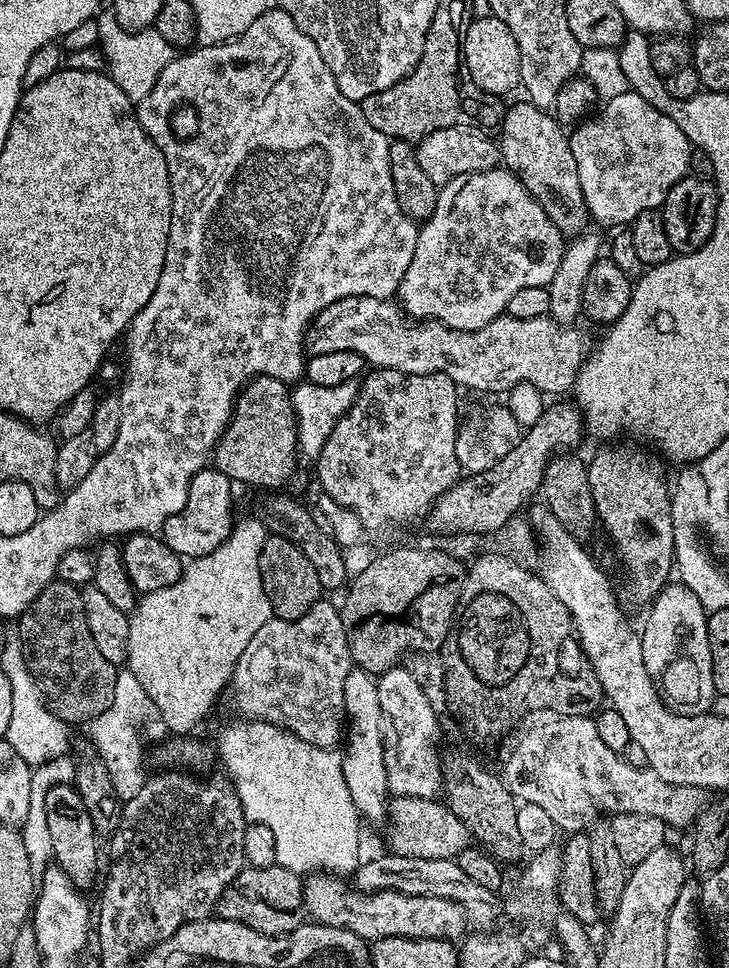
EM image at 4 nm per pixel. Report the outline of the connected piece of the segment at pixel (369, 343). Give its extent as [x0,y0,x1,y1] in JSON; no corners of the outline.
[306,295,586,394]

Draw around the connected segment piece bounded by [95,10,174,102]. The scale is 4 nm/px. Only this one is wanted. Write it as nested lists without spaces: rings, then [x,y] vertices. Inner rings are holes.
[[[104,10],[95,17],[98,22],[98,45],[100,52],[104,55],[107,75],[130,98],[133,102],[139,102],[154,90],[154,82],[166,70],[166,66],[174,55],[173,45],[167,44],[156,33],[155,27],[143,28],[140,32],[131,32],[129,28],[123,28],[118,18],[111,10]]]

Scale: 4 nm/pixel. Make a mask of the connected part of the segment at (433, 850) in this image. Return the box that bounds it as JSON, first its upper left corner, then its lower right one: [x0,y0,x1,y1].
[388,797,473,860]

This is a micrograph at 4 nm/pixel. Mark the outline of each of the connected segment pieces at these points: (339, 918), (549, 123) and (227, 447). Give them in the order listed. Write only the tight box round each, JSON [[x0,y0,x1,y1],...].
[[303,870,466,942],[498,102,590,238],[214,376,296,490]]

